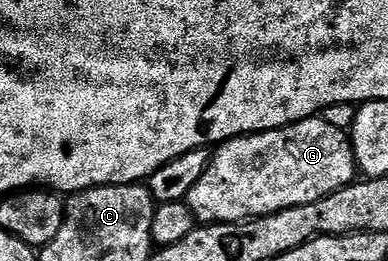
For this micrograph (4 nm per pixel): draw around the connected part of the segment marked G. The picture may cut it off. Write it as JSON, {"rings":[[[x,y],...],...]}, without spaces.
{"rings":[[[322,118],[300,120],[285,128],[269,132],[254,132],[251,136],[236,136],[226,140],[212,152],[212,161],[206,166],[206,174],[198,178],[194,190],[186,201],[194,218],[201,225],[238,224],[257,216],[269,216],[283,208],[306,206],[318,202],[357,179],[358,169],[349,133],[338,126],[330,126]]]}

